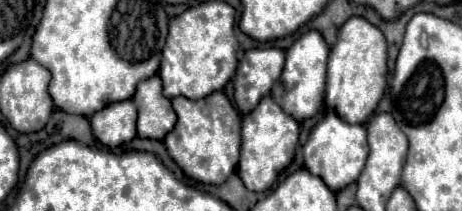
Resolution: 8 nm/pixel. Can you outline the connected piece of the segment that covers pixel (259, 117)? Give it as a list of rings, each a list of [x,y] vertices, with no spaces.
[[[265,95],[259,101],[257,109],[243,117],[241,137],[243,145],[237,173],[249,191],[267,191],[295,155],[295,147],[299,143],[299,123],[283,113],[283,109],[271,99],[271,95]]]

